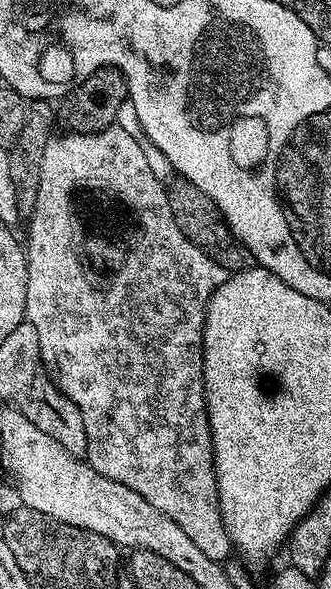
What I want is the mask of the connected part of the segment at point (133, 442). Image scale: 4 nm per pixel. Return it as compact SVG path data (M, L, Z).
M111 126L99 132L63 131L63 136L55 135L44 146L44 158L40 158L40 174L34 210L29 217L30 237L25 237L26 269L28 286L26 287L26 320L36 326L36 335L40 338L40 354L46 363L46 371L56 381L62 393L80 410L84 430L88 434L85 461L92 465L104 478L136 490L144 502L152 502L160 514L168 514L202 553L219 562L225 561L232 552L228 530L220 514L216 470L214 469L214 451L212 434L206 413L206 395L204 394L204 322L206 307L210 296L227 278L227 271L215 260L208 258L176 226L172 206L168 202L168 188L163 181L152 174L148 158L144 158L144 144L133 131Z

